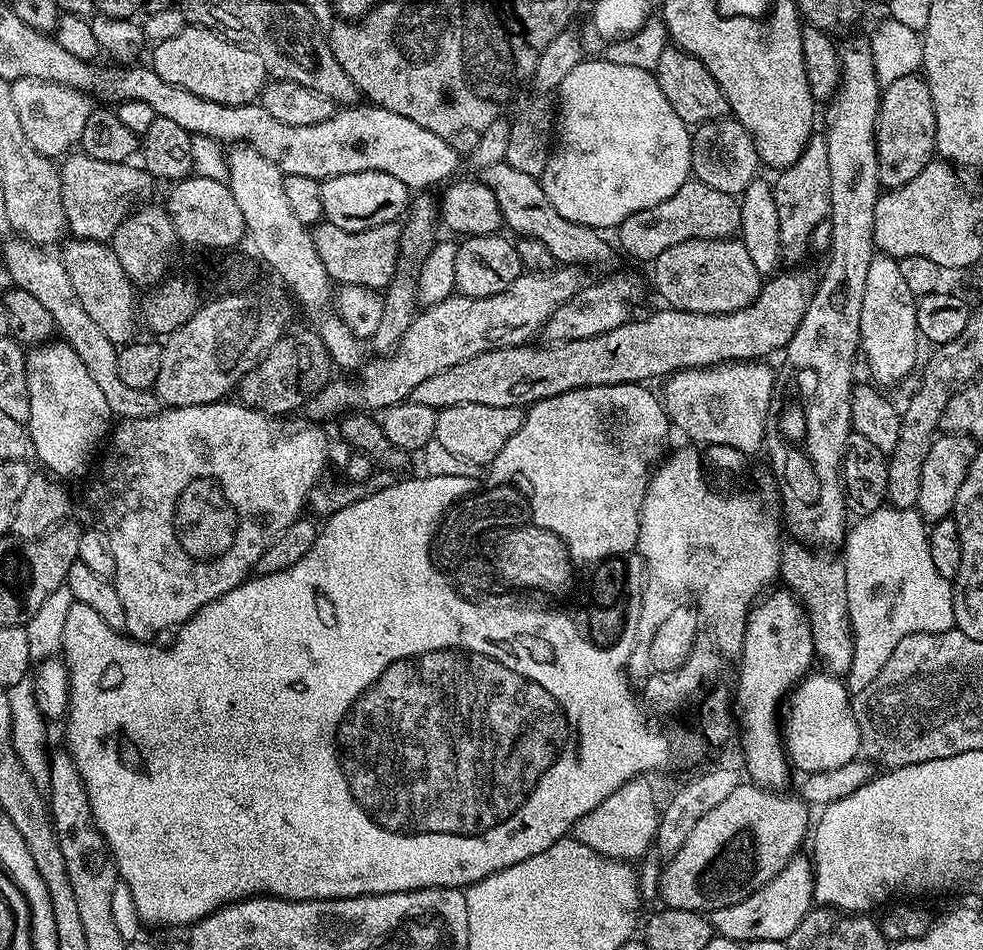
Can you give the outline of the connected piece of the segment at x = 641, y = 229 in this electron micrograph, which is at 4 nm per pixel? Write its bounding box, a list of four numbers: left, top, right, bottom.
[614,178,739,262]

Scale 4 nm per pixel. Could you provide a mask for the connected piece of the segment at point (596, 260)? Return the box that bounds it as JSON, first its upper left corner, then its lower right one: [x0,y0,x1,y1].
[482,162,608,266]

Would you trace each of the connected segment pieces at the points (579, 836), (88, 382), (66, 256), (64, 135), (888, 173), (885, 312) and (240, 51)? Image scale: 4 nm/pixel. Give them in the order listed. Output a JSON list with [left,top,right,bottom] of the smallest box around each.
[[570,778,660,862],[26,339,114,477],[62,238,138,346],[11,78,94,158],[876,74,936,190],[860,254,918,385],[150,26,269,104]]

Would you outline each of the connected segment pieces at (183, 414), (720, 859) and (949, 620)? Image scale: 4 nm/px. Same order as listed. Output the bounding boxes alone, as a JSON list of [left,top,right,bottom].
[[92,402,328,641],[660,782,810,914],[842,506,956,694]]

